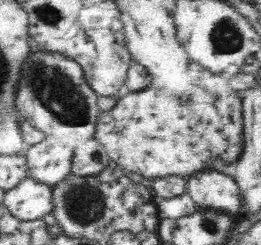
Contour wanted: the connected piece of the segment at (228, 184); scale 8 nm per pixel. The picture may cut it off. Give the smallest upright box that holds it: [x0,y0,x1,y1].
[185,169,241,215]

